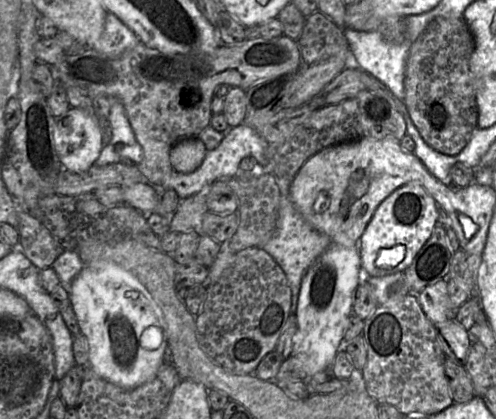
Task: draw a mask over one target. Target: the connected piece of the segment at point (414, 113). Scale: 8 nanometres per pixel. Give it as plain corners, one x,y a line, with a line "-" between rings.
463,17
433,19
412,43
405,69
405,104
422,139
434,150
457,155
477,129
478,108
469,68
473,35

